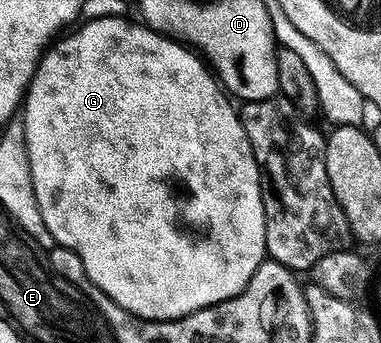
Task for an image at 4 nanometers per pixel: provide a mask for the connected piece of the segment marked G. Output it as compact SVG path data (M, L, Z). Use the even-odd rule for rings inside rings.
M121 16L84 21L77 33L61 36L41 56L22 106L26 151L30 155L30 175L34 195L38 199L38 211L42 211L42 219L53 242L74 251L88 278L127 313L144 321L177 321L187 313L237 297L266 259L261 171L252 154L250 139L246 139L237 106L231 105L229 94L210 72L209 66L189 46L165 37L163 33L156 33L143 23L128 20L127 16Z

